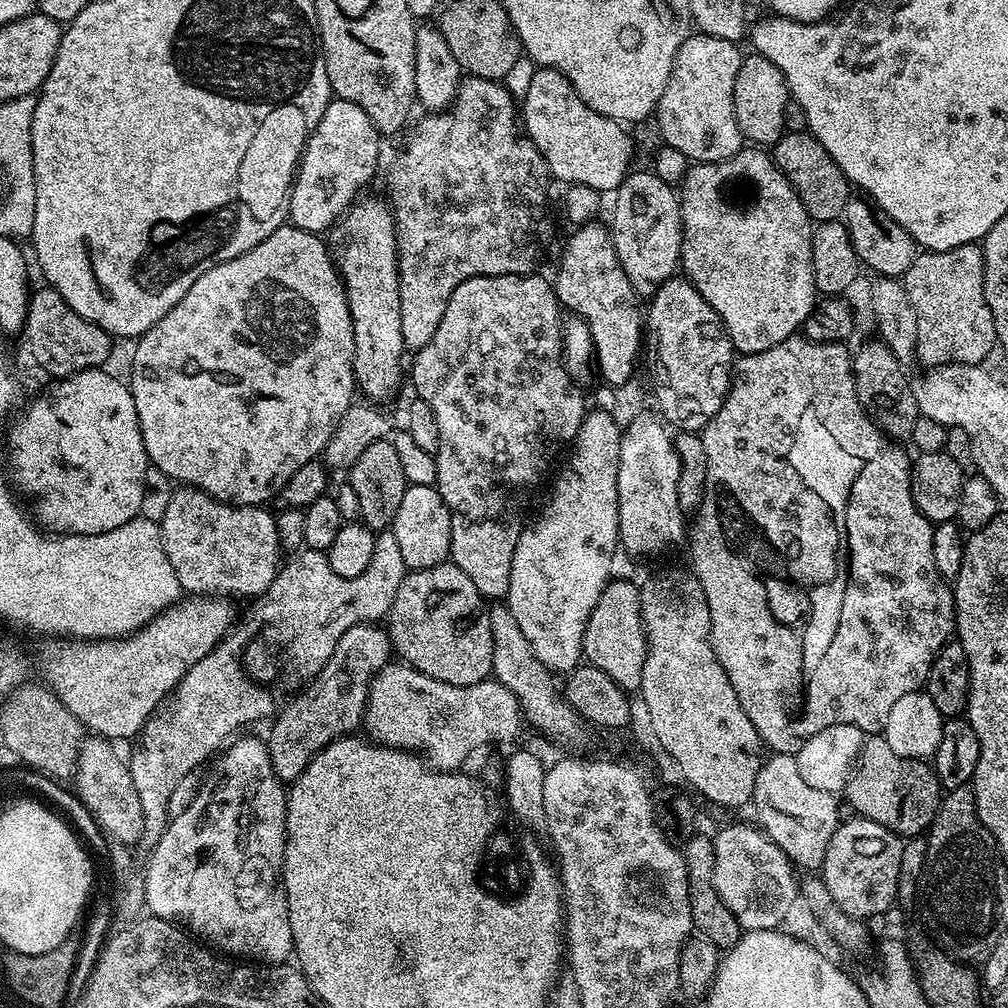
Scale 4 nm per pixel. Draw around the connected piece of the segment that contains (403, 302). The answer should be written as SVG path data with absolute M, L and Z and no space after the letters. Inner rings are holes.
M465 75L451 104L444 111L425 117L413 130L400 157L393 162L386 193L396 223L402 338L408 350L418 350L432 341L438 322L442 322L446 302L450 302L450 294L454 294L462 282L479 276L535 273L536 263L552 236L548 195L553 181L534 142L522 138L517 101L501 81Z

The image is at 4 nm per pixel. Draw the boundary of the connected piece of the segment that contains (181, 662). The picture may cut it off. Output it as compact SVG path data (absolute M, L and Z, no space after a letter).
M193 596L181 598L170 605L165 612L159 612L155 618L129 636L115 640L78 640L75 638L52 638L40 652L44 663L44 676L47 687L61 700L84 725L89 733L109 742L139 737L144 725L152 719L154 713L175 692L180 680L223 636L232 631L238 619L238 612L232 609L233 601L222 596Z

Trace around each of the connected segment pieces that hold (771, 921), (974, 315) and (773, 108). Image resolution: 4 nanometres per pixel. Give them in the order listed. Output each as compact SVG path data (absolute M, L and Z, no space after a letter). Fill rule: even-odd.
M756 826L724 828L714 836L712 845L718 898L730 906L730 914L738 918L741 929L779 929L786 918L786 909L798 894L797 873L787 854Z
M979 243L963 244L954 250L941 252L921 251L910 270L902 277L909 306L917 320L916 360L929 369L941 364L968 363L983 365L992 348L997 347L994 314L990 314L990 306L984 293L984 250Z
M749 54L741 59L738 78L734 78L734 114L740 127L740 135L745 141L756 146L778 143L785 133L783 115L789 101L786 78L782 70L778 70L778 66L770 62L770 58Z

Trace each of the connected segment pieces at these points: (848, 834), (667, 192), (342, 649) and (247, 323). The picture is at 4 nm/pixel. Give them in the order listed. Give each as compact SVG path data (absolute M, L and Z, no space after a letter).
M857 818L843 821L834 830L830 842L826 846L826 858L822 869L822 879L826 889L830 890L833 902L848 916L856 917L860 912L866 915L880 914L882 910L897 903L898 870L902 861L905 841L895 832L886 830L886 826L878 826L878 822Z
M631 171L625 176L614 194L614 206L612 208L612 224L609 223L609 231L612 233L615 253L618 254L619 265L626 273L632 285L635 286L637 295L649 297L665 281L671 279L677 271L681 240L684 237L684 223L681 221L681 204L677 189L663 182L655 171L648 172Z
M376 622L350 626L350 630L338 638L338 646L334 646L334 654L330 654L326 666L322 666L320 673L295 693L271 721L266 743L270 762L281 782L298 779L305 766L330 742L361 727L372 677L390 663L393 656L392 640Z
M285 226L274 230L274 234L270 234L270 238L266 238L262 242L258 242L258 246L254 246L254 250L246 250L246 254L238 254L238 258L230 258L226 262L222 262L218 266L214 266L210 270L206 270L206 274L202 274L202 278L198 278L198 282L194 282L194 286L190 286L190 290L186 290L186 294L182 294L182 298L178 303L166 314L166 318L162 318L150 330L146 330L146 334L139 337L135 341L136 349L132 352L132 380L130 379L130 387L132 397L134 398L134 406L138 410L138 422L142 430L142 442L146 446L146 454L148 455L148 463L153 469L156 468L164 476L169 476L175 483L180 486L189 488L201 488L206 494L210 494L215 500L219 500L222 504L251 504L253 506L264 506L269 502L268 499L279 497L284 491L288 480L294 474L294 470L298 470L302 466L313 463L323 453L326 442L334 434L334 430L338 426L340 419L346 414L346 410L354 402L354 393L357 391L356 379L354 378L354 370L352 369L352 359L354 358L354 326L350 318L350 308L348 299L344 293L344 283L340 281L340 273L336 270L336 264L332 261L332 253L325 241L321 239L315 232L307 232L295 226Z

